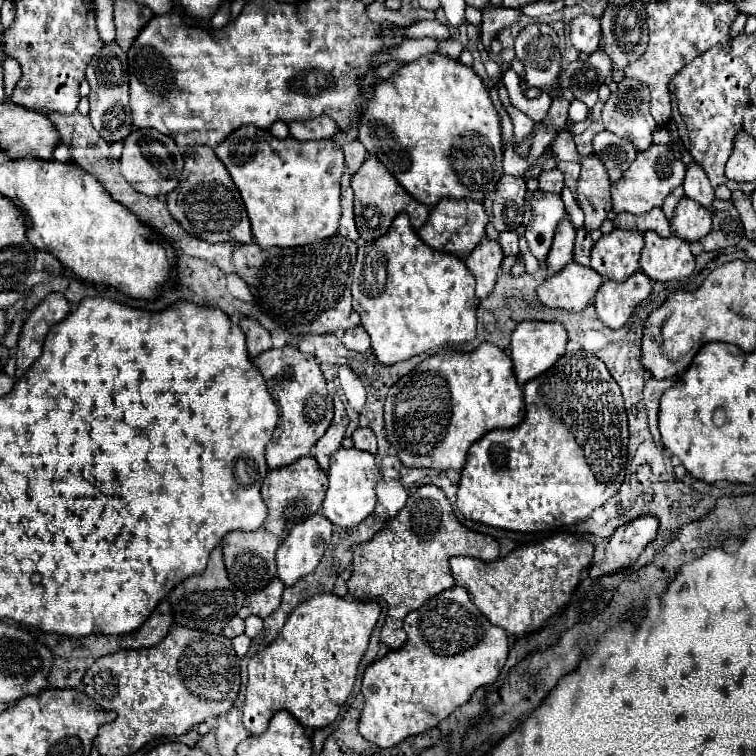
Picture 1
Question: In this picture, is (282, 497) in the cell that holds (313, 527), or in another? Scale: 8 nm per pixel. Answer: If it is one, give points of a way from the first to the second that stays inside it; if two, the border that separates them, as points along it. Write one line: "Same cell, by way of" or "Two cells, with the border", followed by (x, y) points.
Two cells, with the border (277, 576), (276, 552), (283, 544), (290, 528), (294, 524), (305, 522), (310, 516), (320, 512)

